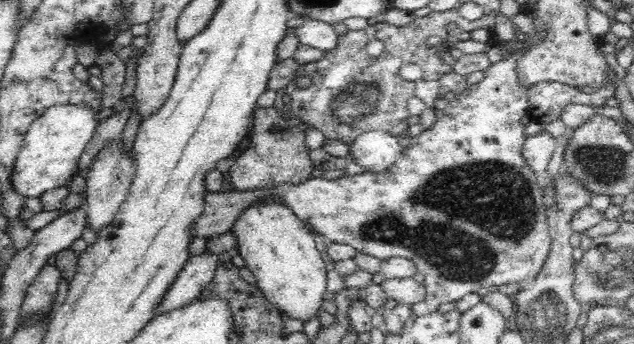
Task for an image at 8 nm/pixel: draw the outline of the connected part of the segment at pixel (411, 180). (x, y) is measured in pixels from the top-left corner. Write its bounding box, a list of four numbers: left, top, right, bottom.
[192,52,552,315]

